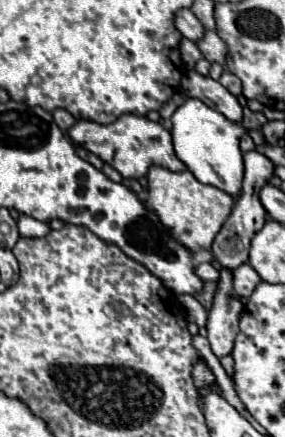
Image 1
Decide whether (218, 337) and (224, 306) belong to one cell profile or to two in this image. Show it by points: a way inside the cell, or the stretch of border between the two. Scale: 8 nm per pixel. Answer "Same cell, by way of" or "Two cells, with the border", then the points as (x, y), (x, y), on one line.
Same cell, by way of (218, 322)

